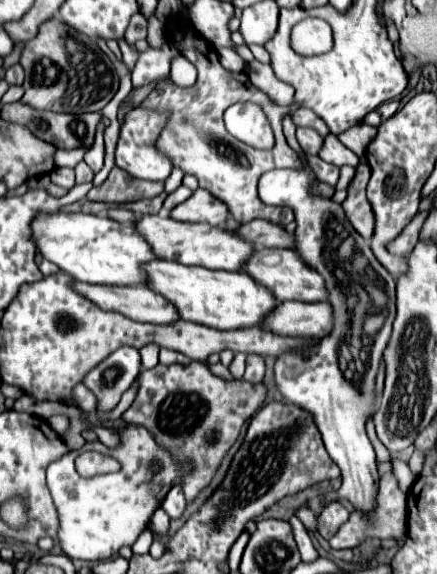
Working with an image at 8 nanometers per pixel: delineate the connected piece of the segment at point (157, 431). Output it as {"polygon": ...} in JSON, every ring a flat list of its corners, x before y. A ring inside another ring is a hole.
{"polygon":[[191,361,189,365,161,365,159,363,157,367,139,373,137,381,139,381,139,389,137,389,135,401,123,413,123,421,151,427,155,439,165,449,173,451,173,455,177,455,177,459,191,459,193,461,195,471,191,475,187,475,185,483,183,483,185,497,191,503,213,479,213,475,219,469,223,457,227,455,227,451,231,449,231,445,239,437,239,431,241,431,243,423,259,409,259,405,263,405,263,401,267,397,267,387,265,387,265,383,253,385,245,379,225,381,225,379,213,375,207,369,207,365,203,365,199,361]]}

